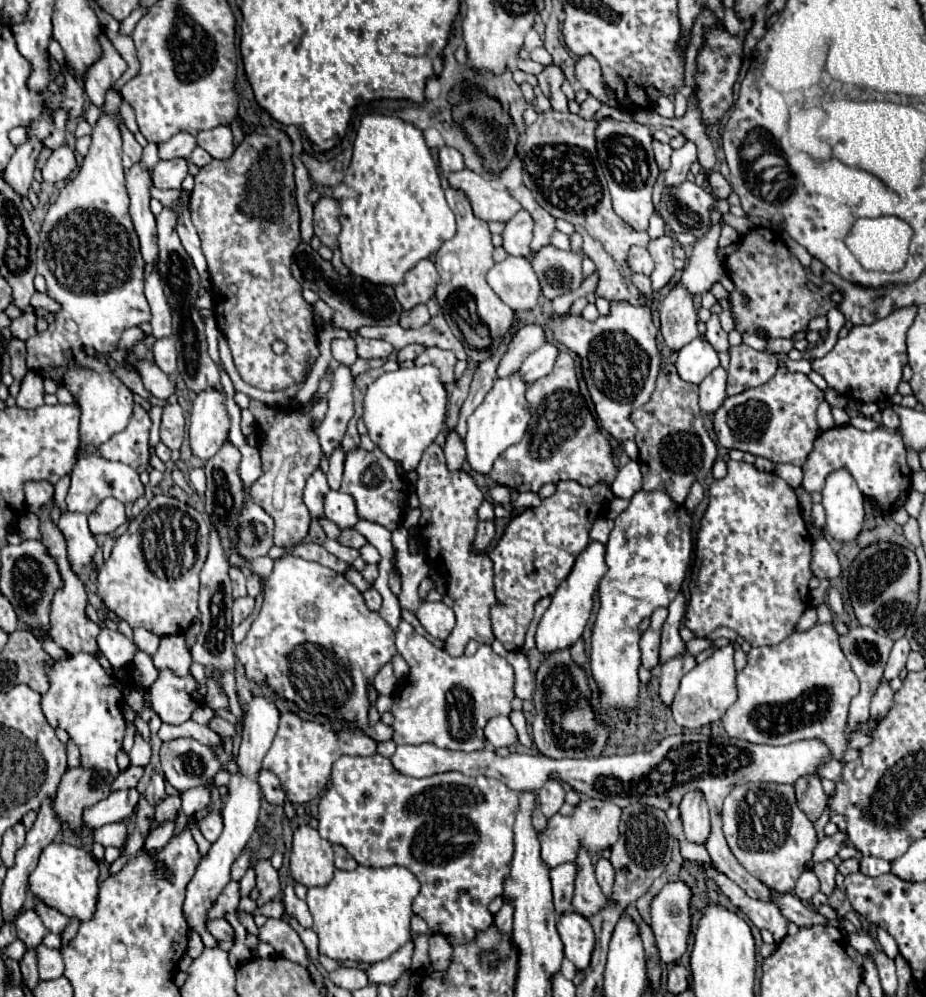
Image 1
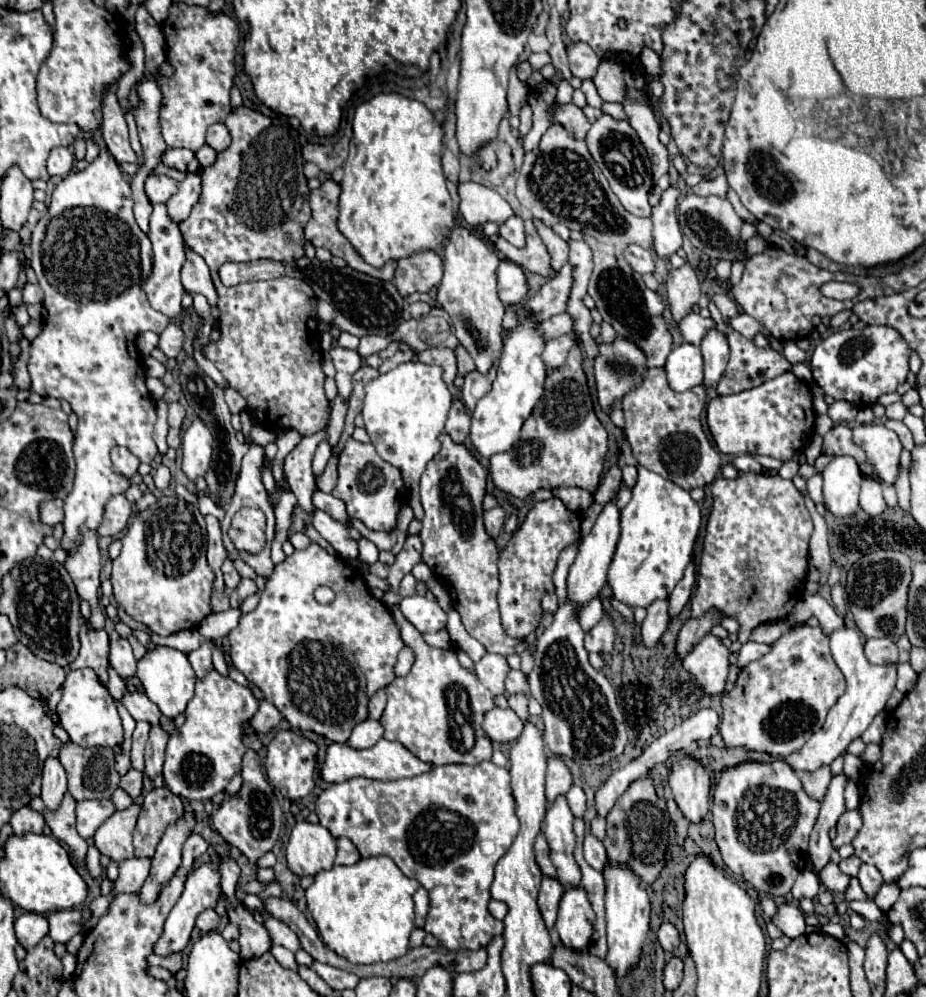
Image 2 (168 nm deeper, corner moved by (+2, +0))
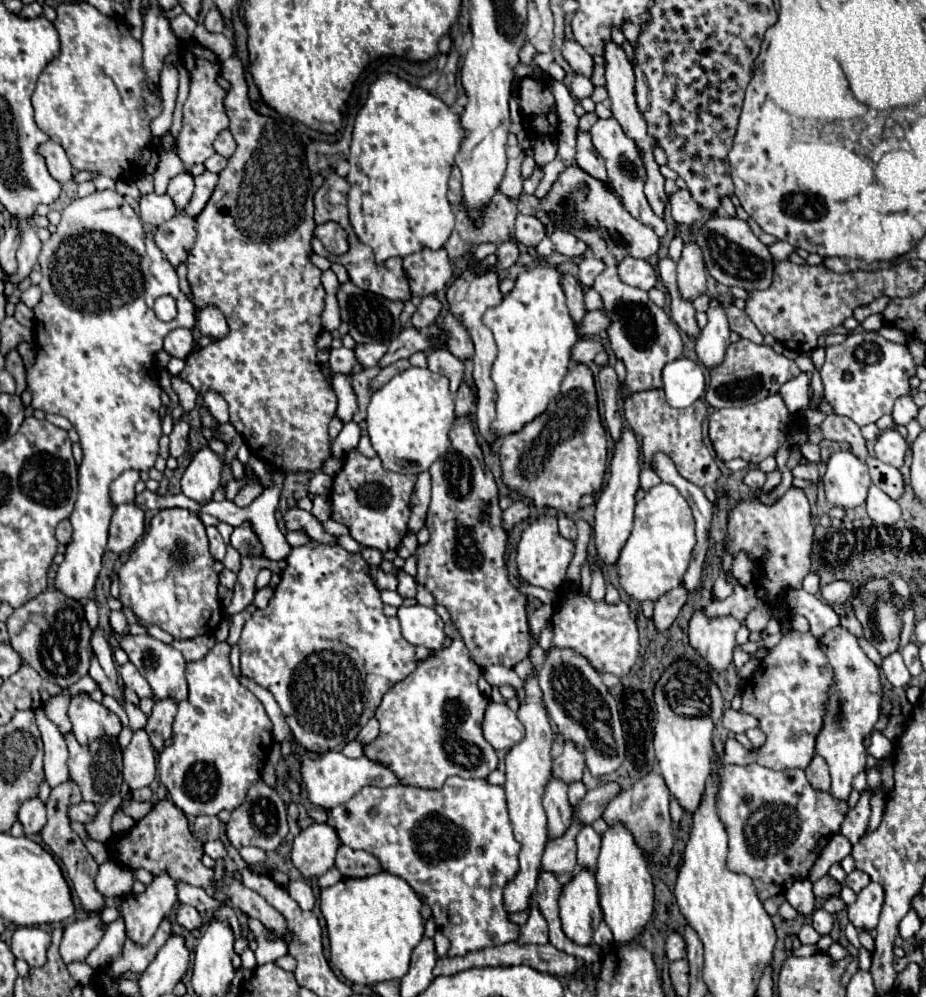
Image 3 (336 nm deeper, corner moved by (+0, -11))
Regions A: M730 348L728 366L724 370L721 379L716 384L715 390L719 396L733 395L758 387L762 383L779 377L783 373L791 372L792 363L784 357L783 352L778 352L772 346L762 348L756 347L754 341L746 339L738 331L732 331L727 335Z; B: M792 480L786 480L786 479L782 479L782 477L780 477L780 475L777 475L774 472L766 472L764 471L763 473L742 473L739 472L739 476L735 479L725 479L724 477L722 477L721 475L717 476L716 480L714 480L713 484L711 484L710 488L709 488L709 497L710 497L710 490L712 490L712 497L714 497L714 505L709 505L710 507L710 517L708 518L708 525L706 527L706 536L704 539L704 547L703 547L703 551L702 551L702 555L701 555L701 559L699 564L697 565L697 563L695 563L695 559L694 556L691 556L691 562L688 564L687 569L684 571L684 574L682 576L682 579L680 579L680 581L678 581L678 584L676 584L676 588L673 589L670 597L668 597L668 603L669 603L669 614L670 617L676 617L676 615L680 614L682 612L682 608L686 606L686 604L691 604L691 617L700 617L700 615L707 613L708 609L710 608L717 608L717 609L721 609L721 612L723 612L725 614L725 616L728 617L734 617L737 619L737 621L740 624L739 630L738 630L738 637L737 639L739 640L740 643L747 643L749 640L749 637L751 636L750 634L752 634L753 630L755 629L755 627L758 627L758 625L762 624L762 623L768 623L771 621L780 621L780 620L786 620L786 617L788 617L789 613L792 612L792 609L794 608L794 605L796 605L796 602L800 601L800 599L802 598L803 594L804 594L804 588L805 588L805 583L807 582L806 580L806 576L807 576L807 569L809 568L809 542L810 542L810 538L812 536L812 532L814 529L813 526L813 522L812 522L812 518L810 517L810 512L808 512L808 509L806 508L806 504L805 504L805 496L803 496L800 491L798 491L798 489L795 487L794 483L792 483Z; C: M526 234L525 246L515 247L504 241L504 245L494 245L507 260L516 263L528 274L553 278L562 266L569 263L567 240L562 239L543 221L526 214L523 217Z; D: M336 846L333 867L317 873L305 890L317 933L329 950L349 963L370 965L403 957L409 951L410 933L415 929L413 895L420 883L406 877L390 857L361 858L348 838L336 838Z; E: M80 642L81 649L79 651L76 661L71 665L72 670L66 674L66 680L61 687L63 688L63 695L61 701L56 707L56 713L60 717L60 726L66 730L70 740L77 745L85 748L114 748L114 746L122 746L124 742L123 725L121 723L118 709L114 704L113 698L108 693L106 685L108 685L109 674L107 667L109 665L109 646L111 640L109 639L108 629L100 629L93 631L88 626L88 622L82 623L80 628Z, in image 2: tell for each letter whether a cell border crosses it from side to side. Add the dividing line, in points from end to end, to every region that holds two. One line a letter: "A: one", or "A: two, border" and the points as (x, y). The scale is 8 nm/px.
A: one
B: two, border (698, 565), (694, 584), (690, 602)
C: two, border (533, 219), (536, 232), (549, 254), (549, 265), (556, 272)
D: two, border (361, 858), (349, 865), (334, 864)
E: two, border (72, 669), (78, 667), (90, 668), (105, 688)

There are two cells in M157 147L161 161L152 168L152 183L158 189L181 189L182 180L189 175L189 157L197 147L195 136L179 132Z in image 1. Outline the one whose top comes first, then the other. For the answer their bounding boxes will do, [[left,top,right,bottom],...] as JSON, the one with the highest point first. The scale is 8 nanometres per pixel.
[[157,132,197,160],[151,157,189,189]]

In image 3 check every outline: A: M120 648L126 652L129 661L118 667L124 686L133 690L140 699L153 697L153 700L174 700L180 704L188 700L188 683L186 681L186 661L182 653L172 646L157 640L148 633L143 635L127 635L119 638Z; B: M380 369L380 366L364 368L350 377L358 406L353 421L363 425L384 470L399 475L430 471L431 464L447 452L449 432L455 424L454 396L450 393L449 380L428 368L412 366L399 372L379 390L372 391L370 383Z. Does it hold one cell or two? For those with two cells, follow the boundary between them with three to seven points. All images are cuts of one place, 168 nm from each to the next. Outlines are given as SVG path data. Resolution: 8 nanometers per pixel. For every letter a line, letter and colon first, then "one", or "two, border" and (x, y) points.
A: two, border (128, 661), (145, 679), (152, 696)
B: two, border (373, 391), (369, 397), (363, 424)

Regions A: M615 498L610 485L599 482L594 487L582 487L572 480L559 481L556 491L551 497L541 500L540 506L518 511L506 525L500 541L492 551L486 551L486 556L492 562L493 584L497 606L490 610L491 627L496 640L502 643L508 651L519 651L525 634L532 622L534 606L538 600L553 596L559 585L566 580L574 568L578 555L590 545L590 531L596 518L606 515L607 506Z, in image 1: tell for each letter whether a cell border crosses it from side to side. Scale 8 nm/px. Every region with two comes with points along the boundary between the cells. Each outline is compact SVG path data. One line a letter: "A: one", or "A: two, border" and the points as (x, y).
A: one

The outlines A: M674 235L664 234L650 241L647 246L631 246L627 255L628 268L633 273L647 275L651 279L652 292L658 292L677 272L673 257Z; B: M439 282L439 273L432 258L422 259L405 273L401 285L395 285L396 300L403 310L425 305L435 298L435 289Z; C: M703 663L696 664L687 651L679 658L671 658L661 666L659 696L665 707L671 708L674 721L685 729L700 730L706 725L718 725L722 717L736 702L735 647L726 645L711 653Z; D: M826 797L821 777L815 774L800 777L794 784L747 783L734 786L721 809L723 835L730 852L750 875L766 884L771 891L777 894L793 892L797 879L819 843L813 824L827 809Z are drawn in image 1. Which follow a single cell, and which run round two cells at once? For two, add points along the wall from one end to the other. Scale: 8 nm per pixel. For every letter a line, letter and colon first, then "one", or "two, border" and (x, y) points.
A: two, border (647, 246), (647, 251), (654, 264), (650, 275)
B: one
C: two, border (696, 666), (679, 681), (677, 691), (671, 701), (671, 707)
D: two, border (793, 784), (796, 805), (813, 823)

